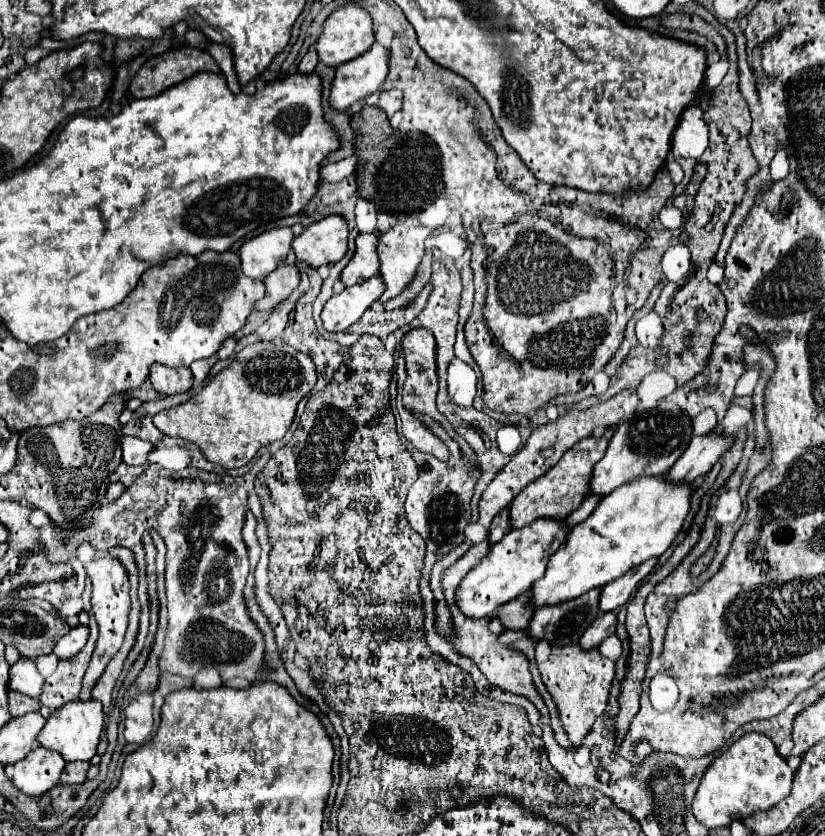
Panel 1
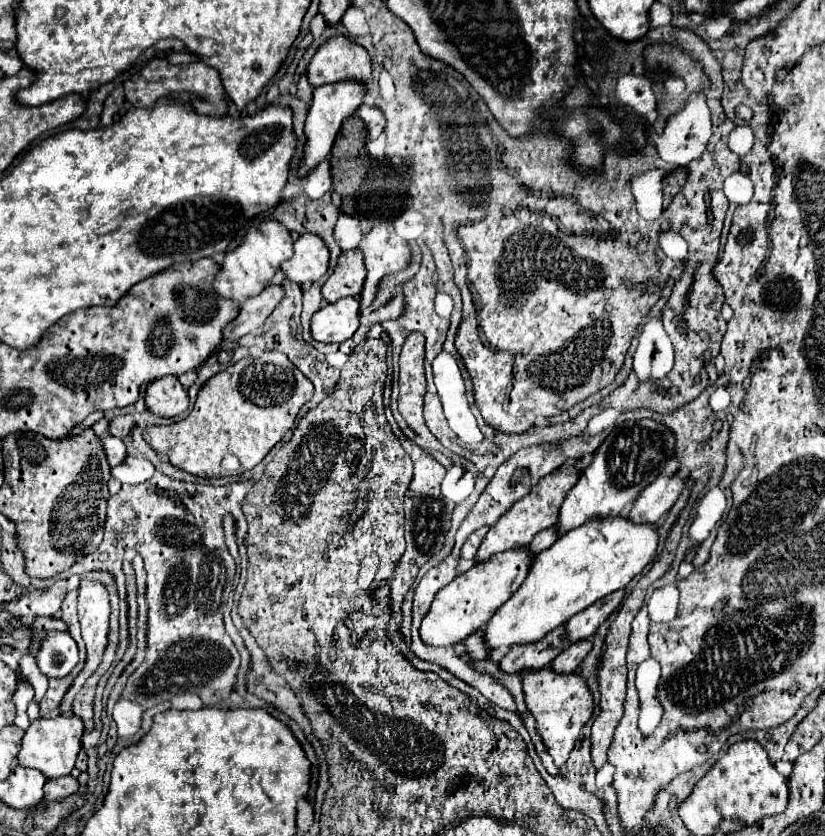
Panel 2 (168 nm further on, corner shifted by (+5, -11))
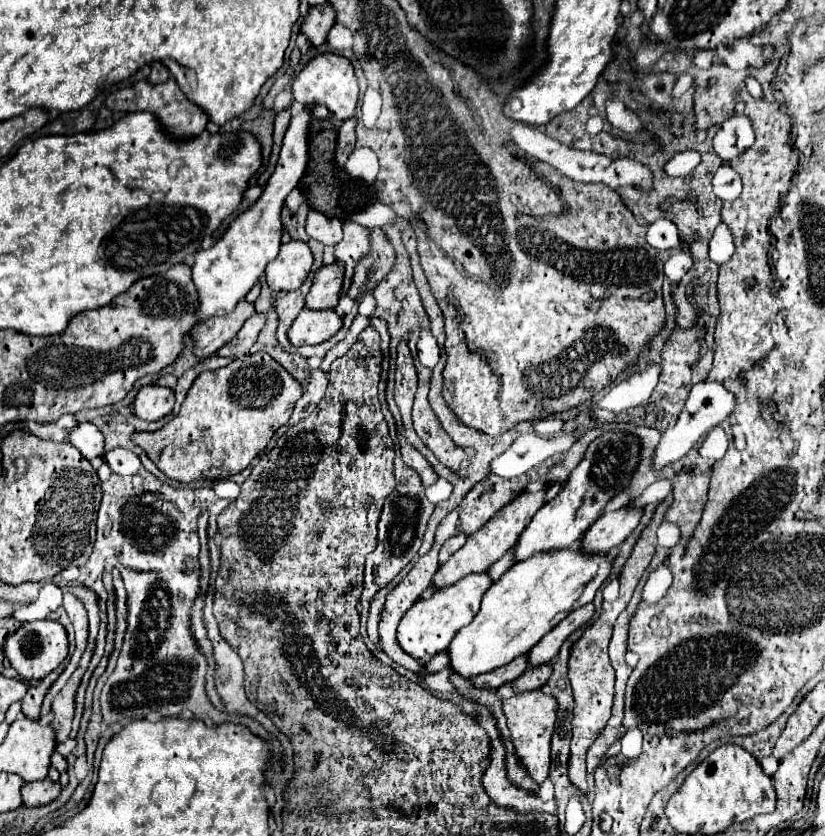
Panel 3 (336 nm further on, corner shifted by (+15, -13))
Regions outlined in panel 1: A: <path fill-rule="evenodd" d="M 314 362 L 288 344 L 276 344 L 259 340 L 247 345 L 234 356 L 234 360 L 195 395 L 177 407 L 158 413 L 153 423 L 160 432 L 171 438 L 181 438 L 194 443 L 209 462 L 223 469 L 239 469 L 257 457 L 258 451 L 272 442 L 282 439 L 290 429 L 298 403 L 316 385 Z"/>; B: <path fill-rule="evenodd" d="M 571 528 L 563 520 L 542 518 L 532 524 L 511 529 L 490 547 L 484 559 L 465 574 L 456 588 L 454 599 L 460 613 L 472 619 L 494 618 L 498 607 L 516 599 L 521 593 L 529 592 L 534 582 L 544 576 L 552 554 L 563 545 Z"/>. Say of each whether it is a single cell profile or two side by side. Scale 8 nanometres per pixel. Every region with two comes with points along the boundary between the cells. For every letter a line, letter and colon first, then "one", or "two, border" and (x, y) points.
A: one
B: one

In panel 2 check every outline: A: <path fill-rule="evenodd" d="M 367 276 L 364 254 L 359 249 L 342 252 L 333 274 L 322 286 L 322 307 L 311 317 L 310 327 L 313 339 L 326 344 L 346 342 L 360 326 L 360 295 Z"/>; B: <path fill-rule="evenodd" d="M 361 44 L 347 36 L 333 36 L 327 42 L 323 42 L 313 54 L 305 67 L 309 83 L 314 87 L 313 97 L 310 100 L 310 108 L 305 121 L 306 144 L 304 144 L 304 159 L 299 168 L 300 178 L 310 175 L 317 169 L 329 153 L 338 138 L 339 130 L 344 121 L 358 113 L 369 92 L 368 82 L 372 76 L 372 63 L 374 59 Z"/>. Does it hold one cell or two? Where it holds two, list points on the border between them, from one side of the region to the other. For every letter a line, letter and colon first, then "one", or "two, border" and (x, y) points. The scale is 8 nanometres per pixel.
A: two, border (359, 297), (351, 295), (332, 302), (323, 302)
B: two, border (367, 83), (358, 79), (343, 79), (314, 87)

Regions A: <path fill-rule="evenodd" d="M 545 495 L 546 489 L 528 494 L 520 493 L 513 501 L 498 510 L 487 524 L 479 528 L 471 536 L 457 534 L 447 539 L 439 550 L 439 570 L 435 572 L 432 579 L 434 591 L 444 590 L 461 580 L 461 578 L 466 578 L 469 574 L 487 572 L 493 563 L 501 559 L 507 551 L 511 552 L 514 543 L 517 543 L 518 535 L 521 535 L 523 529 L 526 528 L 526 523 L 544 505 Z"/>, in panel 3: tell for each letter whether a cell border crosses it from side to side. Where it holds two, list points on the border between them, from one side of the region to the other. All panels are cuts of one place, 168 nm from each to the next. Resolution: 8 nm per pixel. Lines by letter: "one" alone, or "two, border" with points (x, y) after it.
A: two, border (468, 537), (464, 544), (440, 565)

